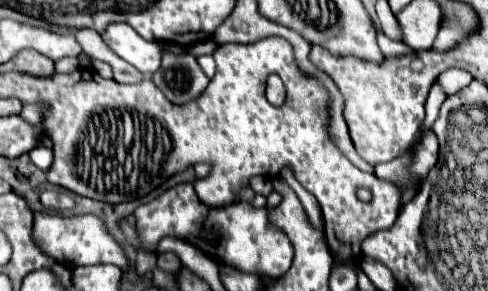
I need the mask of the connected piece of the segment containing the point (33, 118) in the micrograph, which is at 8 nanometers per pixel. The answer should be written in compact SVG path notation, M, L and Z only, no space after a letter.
M24 104L20 116L28 123L38 125L43 120L43 110L41 104Z

